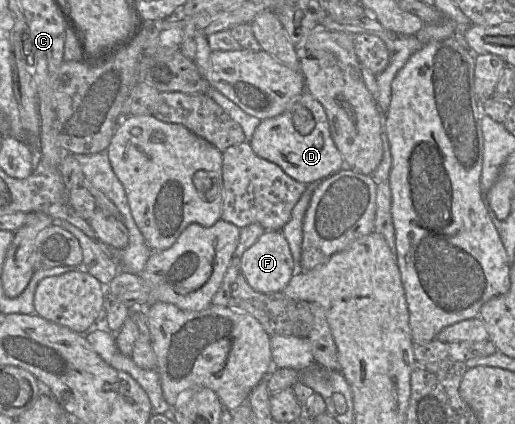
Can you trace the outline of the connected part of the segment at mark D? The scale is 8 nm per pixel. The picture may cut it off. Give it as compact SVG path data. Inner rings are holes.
M306 91L282 114L261 121L249 143L257 156L278 165L291 178L306 185L316 183L345 166L343 156L331 137L323 106ZM313 118L315 128L305 134L302 131L303 124Z

